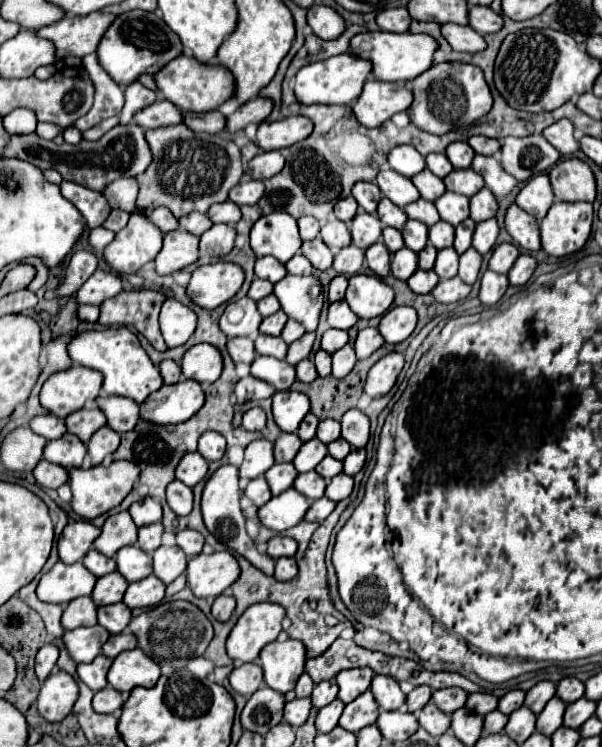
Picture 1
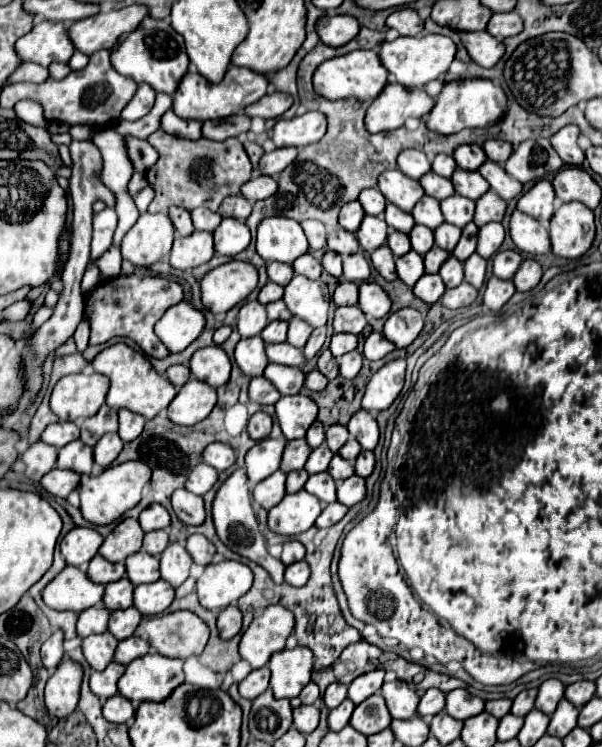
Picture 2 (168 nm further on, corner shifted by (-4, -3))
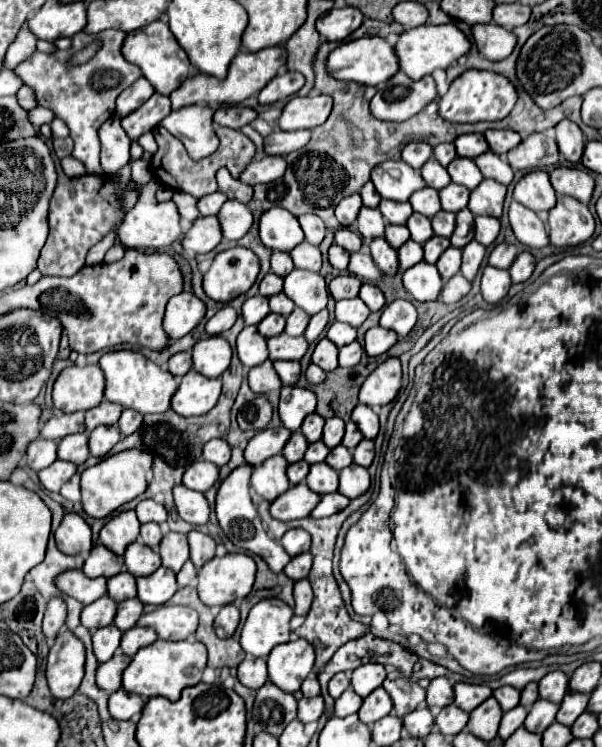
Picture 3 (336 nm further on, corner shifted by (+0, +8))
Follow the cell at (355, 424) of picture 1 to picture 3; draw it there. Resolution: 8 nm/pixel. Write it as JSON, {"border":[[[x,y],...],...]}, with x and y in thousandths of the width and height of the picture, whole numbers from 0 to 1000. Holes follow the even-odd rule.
{"border":[[[596,541],[590,549],[586,549],[586,565],[596,570],[596,576],[603,578],[603,584],[610,589],[623,589],[626,578],[630,578],[630,560],[626,554],[613,546],[613,544],[603,544]]]}

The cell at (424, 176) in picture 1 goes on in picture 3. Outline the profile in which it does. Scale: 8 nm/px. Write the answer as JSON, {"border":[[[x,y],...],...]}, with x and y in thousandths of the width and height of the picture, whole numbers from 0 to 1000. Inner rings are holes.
{"border":[[[716,212],[716,214],[699,225],[699,236],[703,236],[706,246],[716,249],[716,252],[723,252],[723,254],[733,254],[733,252],[739,252],[739,249],[749,244],[743,228],[739,228],[723,212]]]}

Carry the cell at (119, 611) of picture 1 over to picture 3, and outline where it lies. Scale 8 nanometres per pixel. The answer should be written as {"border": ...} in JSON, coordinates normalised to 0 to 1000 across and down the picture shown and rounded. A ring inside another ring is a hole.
{"border":[[[218,801],[218,803],[208,803],[198,809],[194,814],[194,825],[191,825],[191,838],[198,843],[214,843],[228,835],[228,830],[234,827],[238,822],[238,809],[231,801]]]}

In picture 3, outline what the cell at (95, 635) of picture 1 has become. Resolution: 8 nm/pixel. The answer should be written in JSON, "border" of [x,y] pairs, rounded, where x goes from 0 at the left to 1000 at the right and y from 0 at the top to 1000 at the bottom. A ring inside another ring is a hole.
{"border":[[[188,835],[164,841],[154,849],[154,873],[158,873],[161,884],[178,886],[191,876],[191,870],[198,867],[198,859],[201,859],[201,843],[198,841],[191,841]]]}

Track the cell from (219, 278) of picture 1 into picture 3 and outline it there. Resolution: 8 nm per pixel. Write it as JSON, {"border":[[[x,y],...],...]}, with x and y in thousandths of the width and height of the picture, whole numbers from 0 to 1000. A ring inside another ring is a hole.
{"border":[[[384,332],[364,337],[337,369],[341,394],[360,404],[384,404],[407,394],[427,375],[434,361],[430,345],[414,332]]]}

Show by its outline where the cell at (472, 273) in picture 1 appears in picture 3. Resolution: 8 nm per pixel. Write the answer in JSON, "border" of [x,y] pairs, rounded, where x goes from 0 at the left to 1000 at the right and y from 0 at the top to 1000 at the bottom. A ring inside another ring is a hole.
{"border":[[[779,324],[772,332],[769,332],[769,353],[766,353],[766,367],[786,378],[786,372],[792,369],[792,361],[802,351],[802,343],[806,343],[806,329],[796,327],[796,324]]]}

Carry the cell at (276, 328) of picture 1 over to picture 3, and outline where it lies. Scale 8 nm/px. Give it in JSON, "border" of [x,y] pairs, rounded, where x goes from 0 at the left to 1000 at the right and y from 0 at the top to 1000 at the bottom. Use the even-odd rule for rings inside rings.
{"border":[[[447,420],[444,426],[434,428],[434,434],[430,434],[427,439],[430,439],[430,444],[434,444],[440,452],[463,450],[463,447],[473,442],[473,426],[463,423],[463,420]]]}

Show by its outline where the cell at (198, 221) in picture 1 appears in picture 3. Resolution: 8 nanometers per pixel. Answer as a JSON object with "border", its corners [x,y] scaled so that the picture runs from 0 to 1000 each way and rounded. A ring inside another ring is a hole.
{"border":[[[354,257],[347,262],[331,265],[331,284],[334,284],[334,289],[360,286],[374,270],[377,270],[377,262],[370,257]]]}

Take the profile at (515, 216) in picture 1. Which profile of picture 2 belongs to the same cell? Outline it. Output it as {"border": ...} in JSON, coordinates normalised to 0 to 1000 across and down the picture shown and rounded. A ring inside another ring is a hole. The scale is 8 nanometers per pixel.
{"border":[[[859,280],[849,288],[846,309],[852,325],[879,341],[905,341],[915,336],[912,312],[899,304],[899,299]]]}

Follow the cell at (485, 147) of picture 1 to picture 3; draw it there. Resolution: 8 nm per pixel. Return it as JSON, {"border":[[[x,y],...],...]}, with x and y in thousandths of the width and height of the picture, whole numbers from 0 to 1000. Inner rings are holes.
{"border":[[[809,174],[806,177],[812,201],[822,206],[839,206],[865,190],[865,182],[852,174]]]}

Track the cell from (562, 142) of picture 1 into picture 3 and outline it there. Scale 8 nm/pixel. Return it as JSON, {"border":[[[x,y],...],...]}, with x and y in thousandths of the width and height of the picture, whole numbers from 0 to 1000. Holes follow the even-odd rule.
{"border":[[[932,161],[922,169],[922,179],[925,179],[925,195],[929,195],[935,212],[949,220],[958,220],[965,214],[965,206],[972,198],[965,171],[949,161]]]}

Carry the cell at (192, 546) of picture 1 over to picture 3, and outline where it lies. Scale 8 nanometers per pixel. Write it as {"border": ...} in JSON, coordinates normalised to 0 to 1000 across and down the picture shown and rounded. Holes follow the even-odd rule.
{"border":[[[331,710],[314,712],[314,731],[317,731],[317,750],[327,763],[357,744],[357,723]]]}

